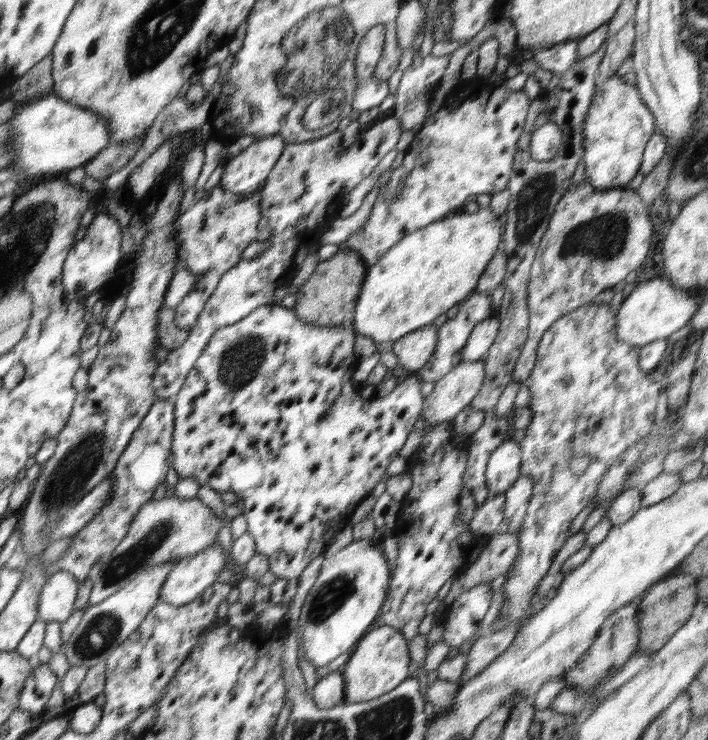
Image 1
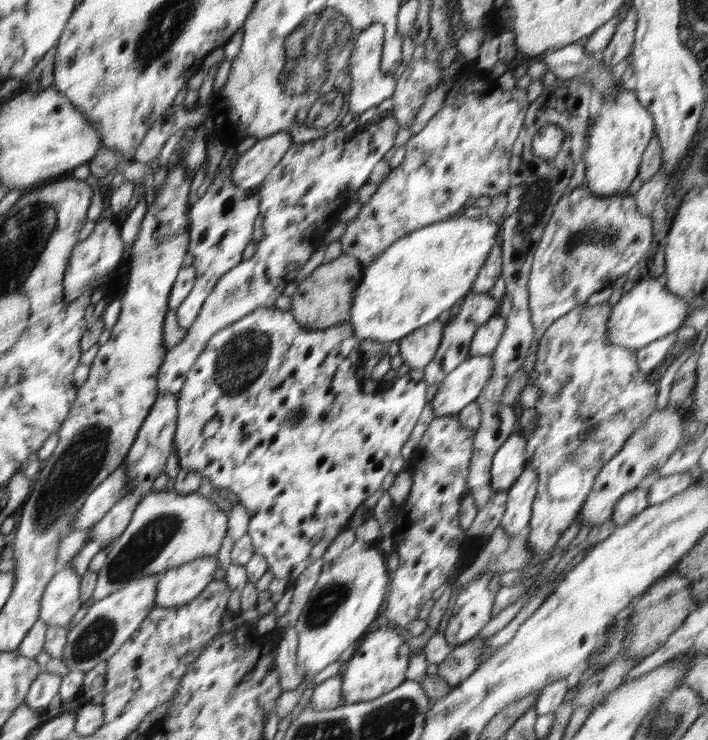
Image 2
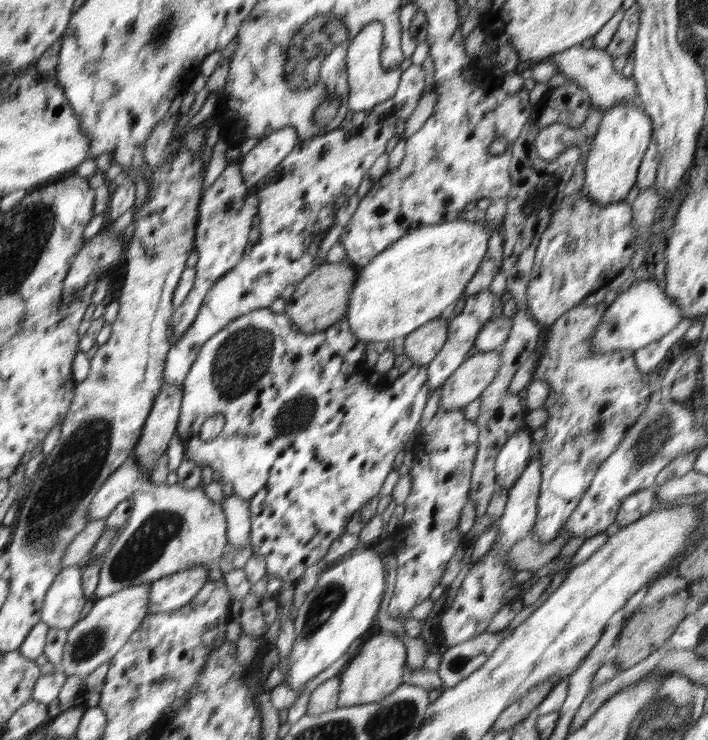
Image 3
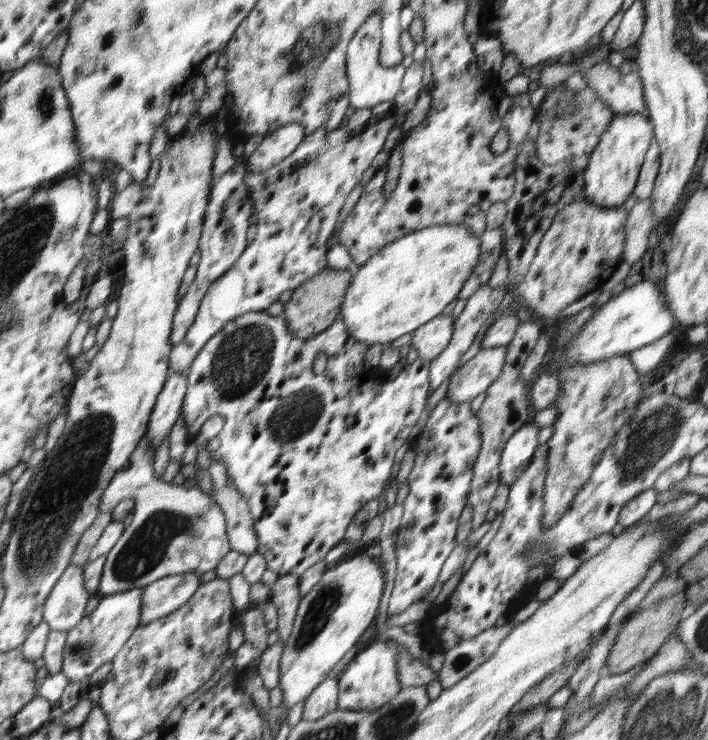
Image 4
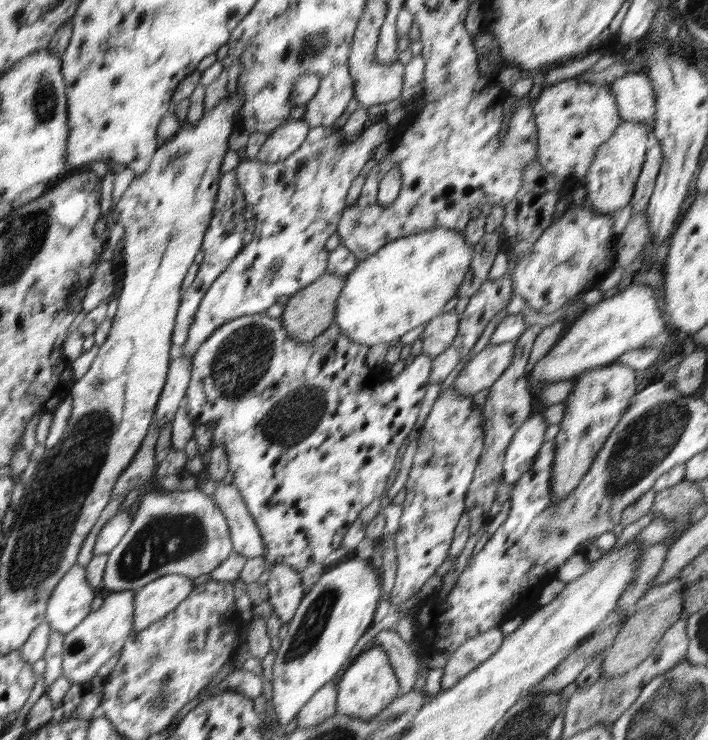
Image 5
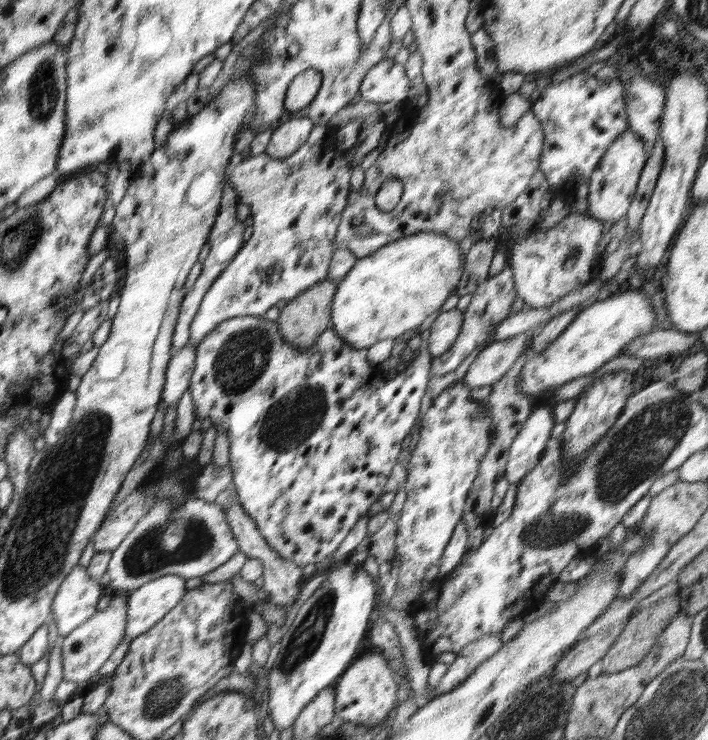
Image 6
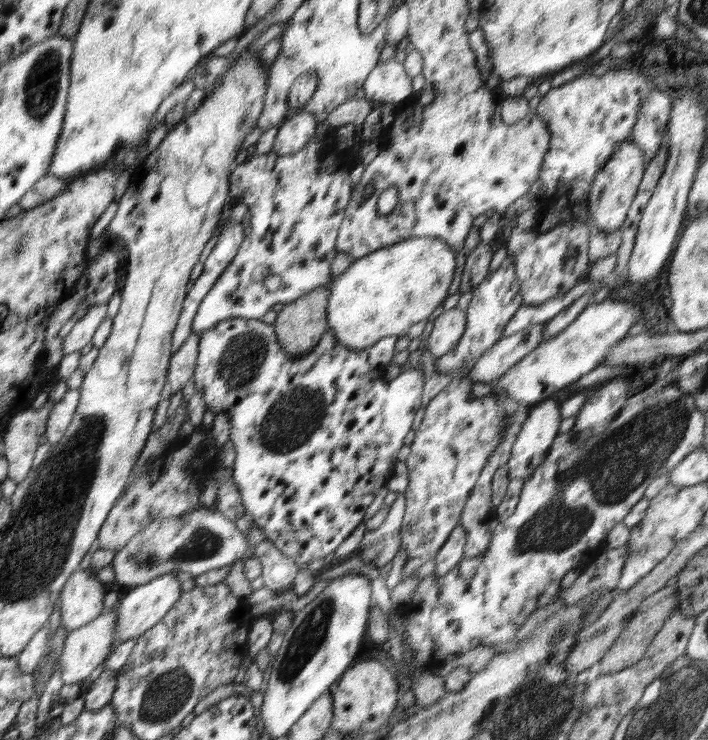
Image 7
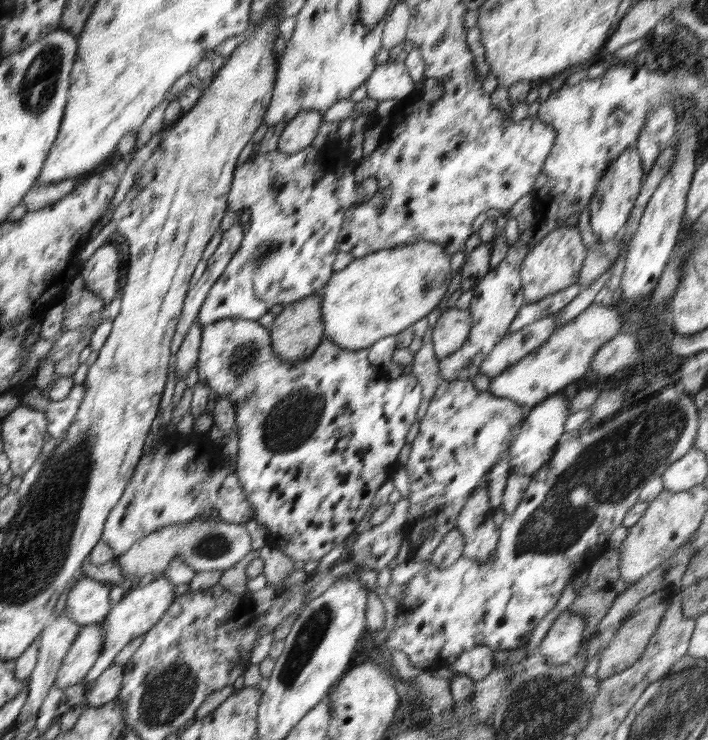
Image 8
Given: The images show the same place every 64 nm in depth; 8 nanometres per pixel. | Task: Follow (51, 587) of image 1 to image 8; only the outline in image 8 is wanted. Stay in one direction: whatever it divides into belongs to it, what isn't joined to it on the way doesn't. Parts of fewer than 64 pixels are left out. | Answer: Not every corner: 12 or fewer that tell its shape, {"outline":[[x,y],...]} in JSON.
{"outline":[[86,575],[66,596],[78,625],[100,624],[111,612],[109,584]]}

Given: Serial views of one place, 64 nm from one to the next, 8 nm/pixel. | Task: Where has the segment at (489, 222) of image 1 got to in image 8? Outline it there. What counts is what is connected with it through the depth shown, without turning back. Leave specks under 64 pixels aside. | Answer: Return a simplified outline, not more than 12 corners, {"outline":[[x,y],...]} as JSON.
{"outline":[[372,252],[319,292],[324,338],[367,349],[432,312],[451,257]]}

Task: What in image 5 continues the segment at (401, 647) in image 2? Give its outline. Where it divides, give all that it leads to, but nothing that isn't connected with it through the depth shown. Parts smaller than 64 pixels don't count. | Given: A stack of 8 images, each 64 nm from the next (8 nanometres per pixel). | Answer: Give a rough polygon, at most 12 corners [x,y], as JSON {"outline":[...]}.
{"outline":[[375,645],[336,680],[336,713],[368,720],[400,695]]}

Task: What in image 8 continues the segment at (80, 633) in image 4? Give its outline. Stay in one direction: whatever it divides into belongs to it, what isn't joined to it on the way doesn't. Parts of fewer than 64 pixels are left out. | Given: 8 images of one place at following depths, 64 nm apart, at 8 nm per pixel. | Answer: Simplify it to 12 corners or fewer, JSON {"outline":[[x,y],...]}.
{"outline":[[102,622],[84,625],[54,684],[84,682],[104,645]]}

